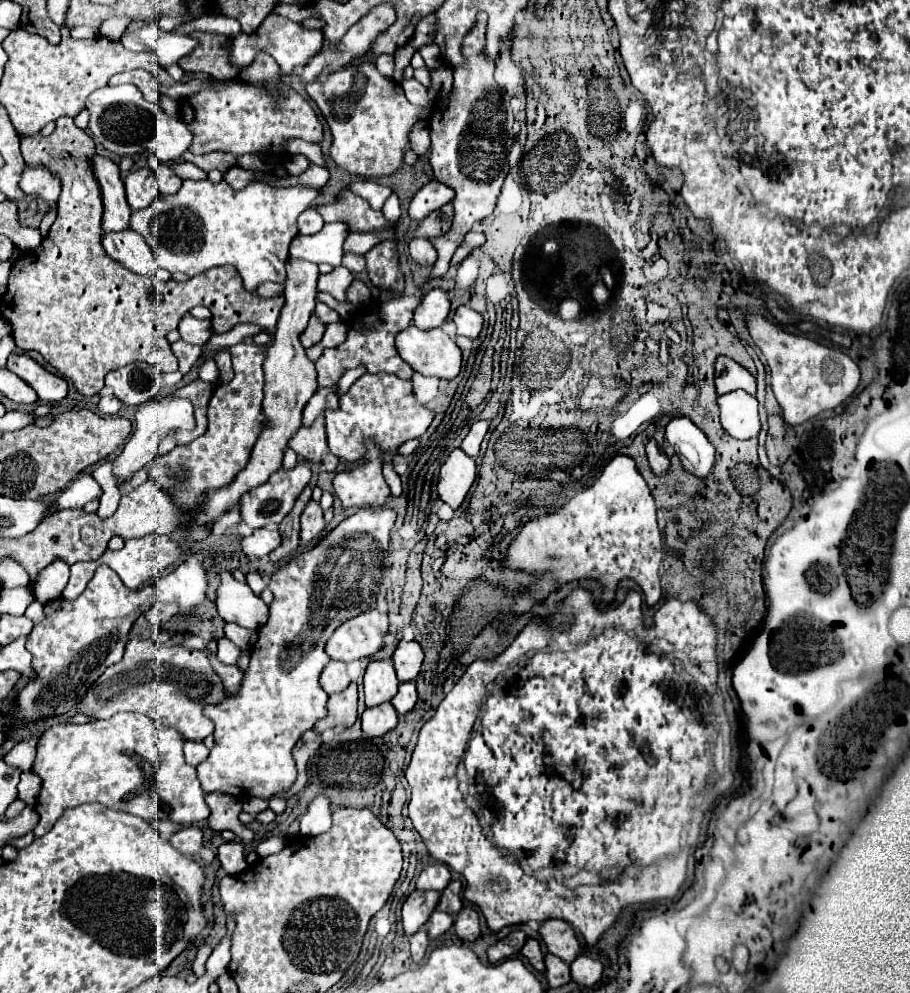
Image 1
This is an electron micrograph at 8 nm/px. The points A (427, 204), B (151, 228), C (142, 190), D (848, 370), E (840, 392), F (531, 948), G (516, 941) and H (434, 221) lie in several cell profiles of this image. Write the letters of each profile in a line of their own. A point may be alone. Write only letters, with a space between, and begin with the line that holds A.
A
B
C
D E
F
G
H

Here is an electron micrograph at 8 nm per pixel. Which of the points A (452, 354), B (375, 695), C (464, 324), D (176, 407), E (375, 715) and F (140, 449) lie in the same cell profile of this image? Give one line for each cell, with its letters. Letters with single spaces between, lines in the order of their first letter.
A
B
C
D F
E

